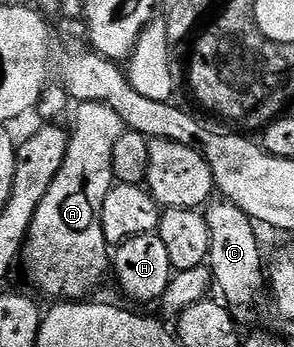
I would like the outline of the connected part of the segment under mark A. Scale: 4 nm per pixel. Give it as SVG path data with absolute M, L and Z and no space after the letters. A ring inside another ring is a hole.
M82 102L81 135L69 134L69 151L63 168L55 176L43 204L33 217L29 236L23 247L23 263L29 278L53 300L85 300L111 270L111 247L103 236L103 200L115 185L111 168L111 152L115 152L115 140L126 130L125 121L104 102Z

